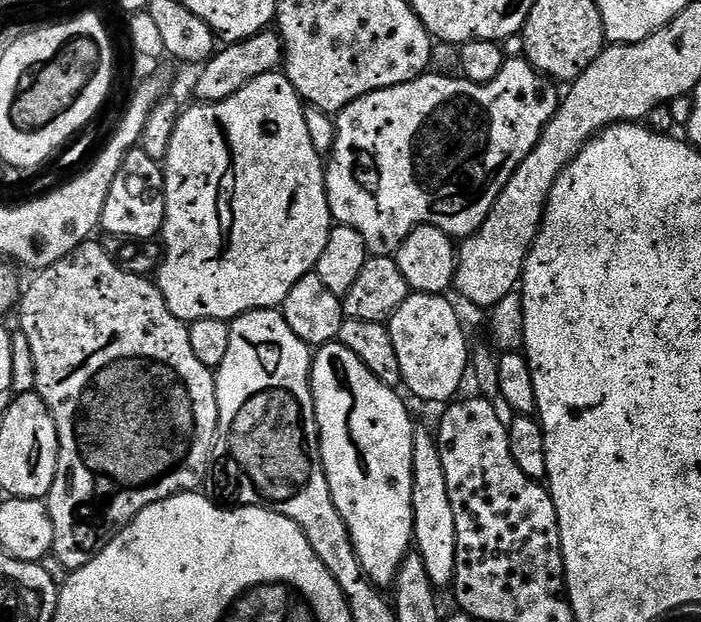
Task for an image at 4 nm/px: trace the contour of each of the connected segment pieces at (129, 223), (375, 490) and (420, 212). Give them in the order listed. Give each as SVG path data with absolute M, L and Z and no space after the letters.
M137 146L128 155L124 168L118 170L110 186L110 194L102 210L100 228L112 236L125 236L123 239L128 242L155 241L164 226L165 210L164 169L157 161L148 158L143 148Z
M339 342L323 345L312 357L312 397L314 398L314 410L316 421L320 431L320 449L322 450L322 466L326 470L326 478L330 486L330 494L334 498L334 506L338 514L346 522L348 533L352 539L352 545L356 551L356 557L360 559L360 567L364 569L364 575L381 590L391 589L396 582L396 575L414 544L414 510L412 509L412 495L414 494L414 438L416 428L412 424L412 416L404 405L402 397L396 393L397 389L383 382L369 370L358 358L358 354L350 354L346 346Z
M523 58L505 59L501 72L488 84L475 84L465 78L455 80L452 76L432 76L425 74L416 80L411 80L398 86L383 88L377 92L366 94L355 100L350 106L346 106L335 117L336 141L332 144L332 157L327 157L325 176L325 189L328 191L329 210L332 212L333 221L345 228L358 230L358 234L364 236L364 241L369 253L373 256L392 256L402 246L405 238L414 229L423 224L434 226L442 230L447 236L463 238L471 232L477 232L486 222L492 207L498 202L504 187L512 180L512 176L518 170L518 166L534 150L534 146L540 141L544 128L552 121L560 109L562 92L547 76L537 72L527 60Z

